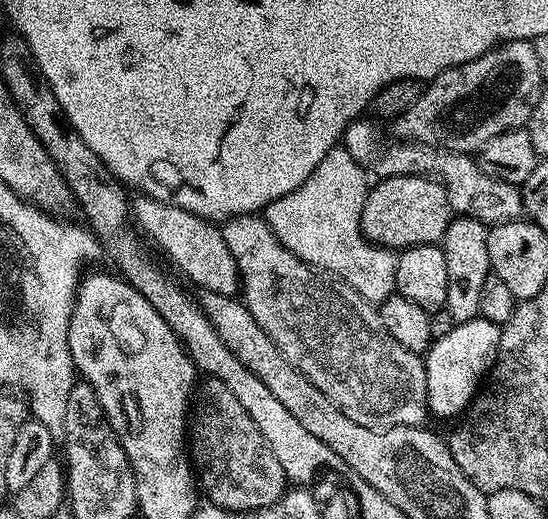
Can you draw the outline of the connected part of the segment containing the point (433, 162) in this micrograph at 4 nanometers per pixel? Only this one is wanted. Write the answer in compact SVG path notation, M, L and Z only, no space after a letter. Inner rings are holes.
M360 117L343 130L341 146L375 177L392 175L426 175L429 179L439 180L449 197L449 205L456 216L468 215L488 225L507 223L524 214L523 197L520 188L487 175L470 154L450 151L424 143L394 141L383 139L378 122L370 123L367 117ZM376 123L376 124L375 124ZM375 174L375 175L374 175Z

